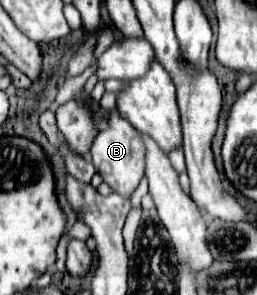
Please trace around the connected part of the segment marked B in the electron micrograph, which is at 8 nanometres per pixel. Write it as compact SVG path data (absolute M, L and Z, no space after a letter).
M117 110L109 112L107 128L103 128L97 134L97 140L93 140L91 148L93 166L103 176L103 180L121 196L129 196L145 172L145 144L141 144L139 132L121 116L117 116Z

